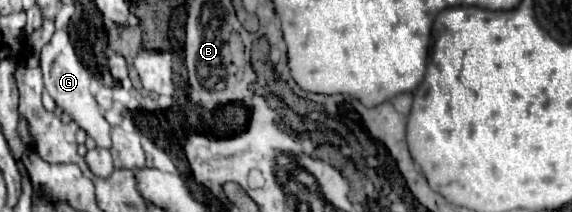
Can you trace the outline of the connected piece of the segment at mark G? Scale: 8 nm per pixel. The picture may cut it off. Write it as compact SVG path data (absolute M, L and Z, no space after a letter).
M58 30L52 40L42 48L42 58L40 58L40 68L44 74L44 86L48 90L48 94L54 98L56 106L68 114L90 138L94 138L94 142L102 148L110 148L110 124L106 122L98 102L94 100L92 92L90 92L90 72L82 66L82 62L78 60L68 34L64 30Z

